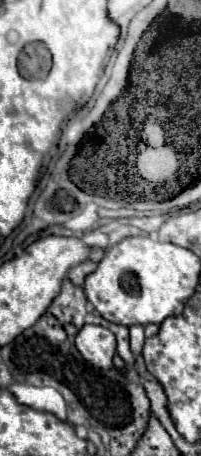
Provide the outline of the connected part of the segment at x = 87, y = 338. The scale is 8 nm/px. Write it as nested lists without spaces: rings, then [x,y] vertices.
[[[86,324],[76,336],[76,348],[96,370],[110,370],[116,352],[116,338],[104,326]]]

